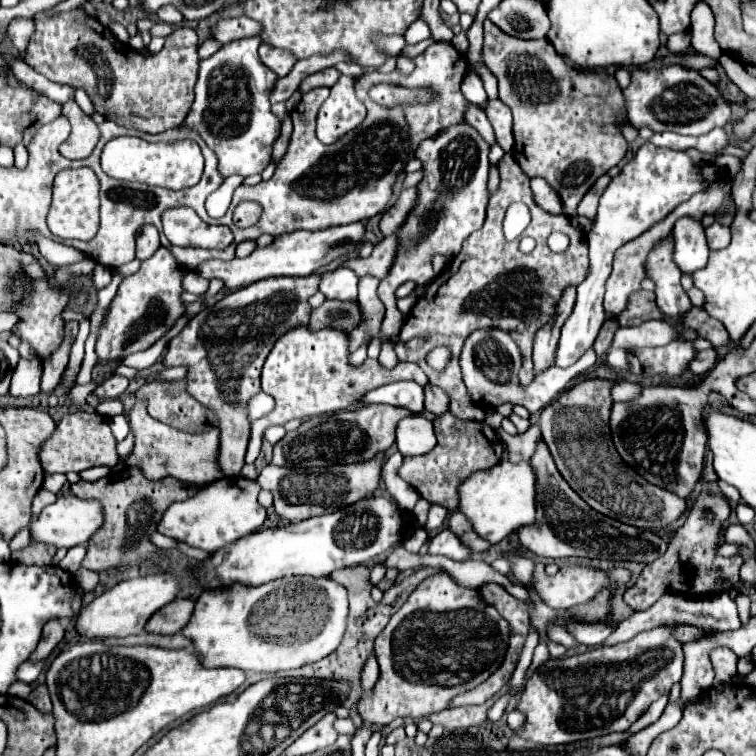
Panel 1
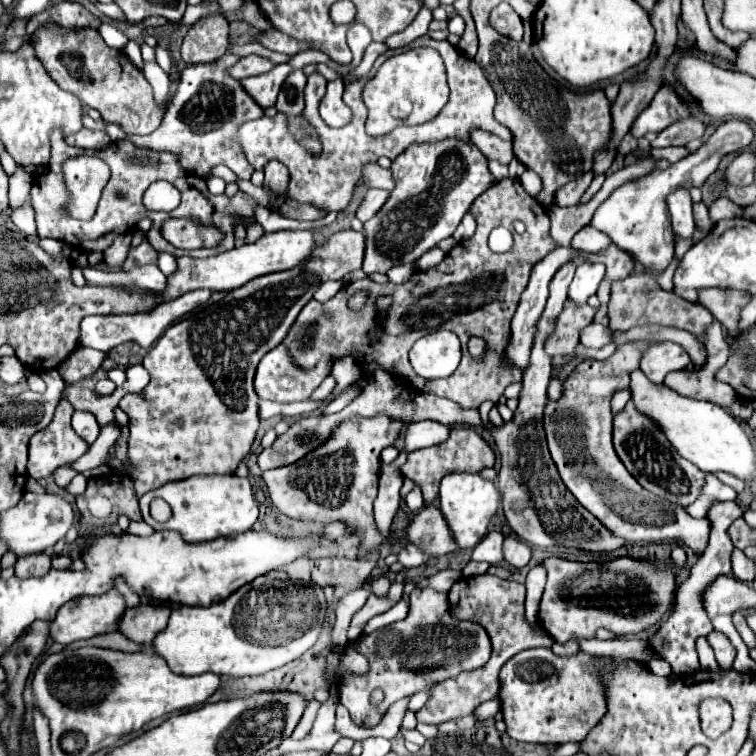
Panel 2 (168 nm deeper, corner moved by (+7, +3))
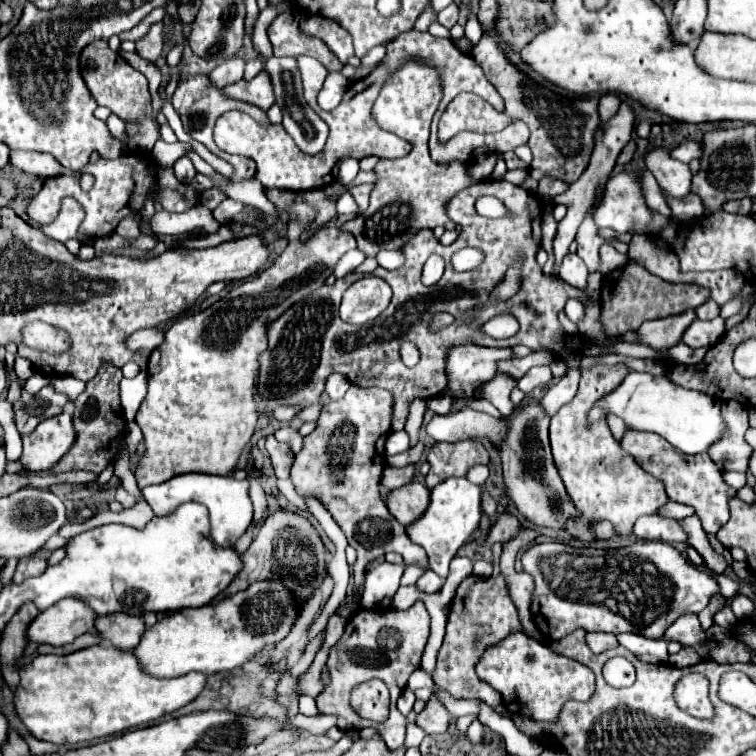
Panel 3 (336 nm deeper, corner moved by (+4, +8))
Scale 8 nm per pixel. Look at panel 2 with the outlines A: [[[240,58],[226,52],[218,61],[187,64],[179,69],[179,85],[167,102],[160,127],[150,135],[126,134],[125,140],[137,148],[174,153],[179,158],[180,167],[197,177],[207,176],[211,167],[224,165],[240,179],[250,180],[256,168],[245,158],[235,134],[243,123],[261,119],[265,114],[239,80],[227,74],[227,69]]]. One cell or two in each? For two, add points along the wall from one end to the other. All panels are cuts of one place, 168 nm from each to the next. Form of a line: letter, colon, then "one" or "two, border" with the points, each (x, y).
A: one

